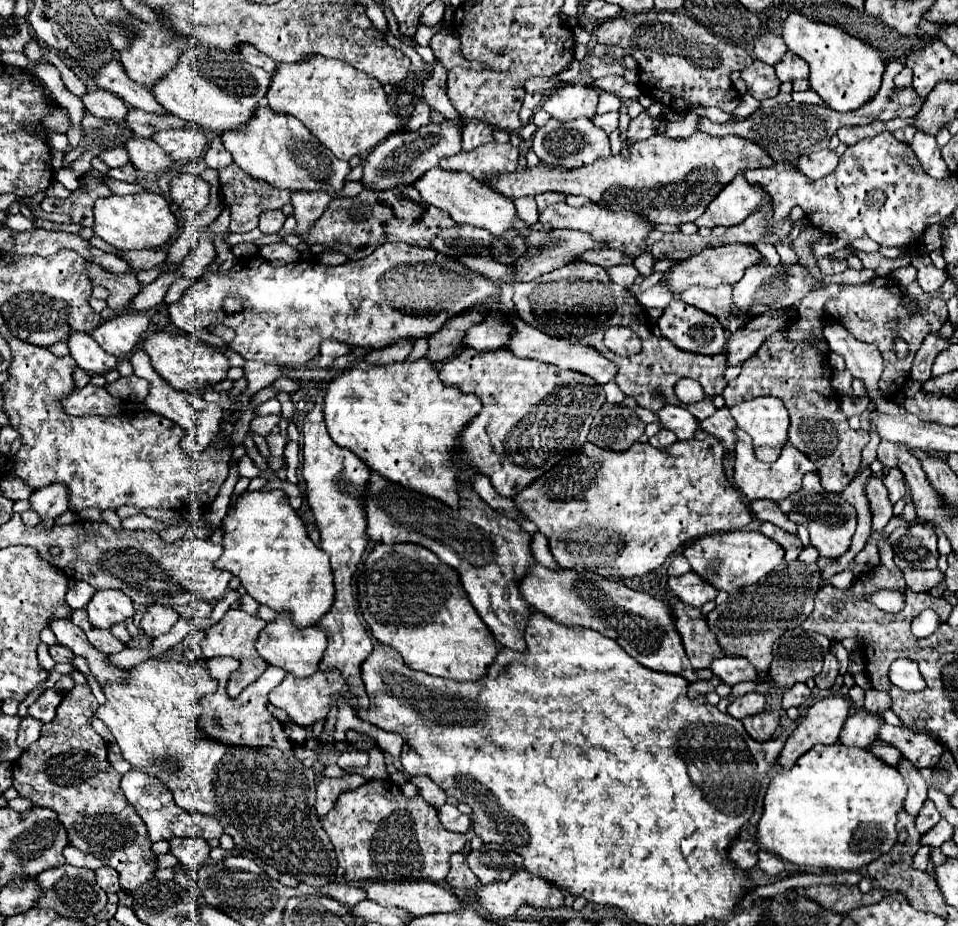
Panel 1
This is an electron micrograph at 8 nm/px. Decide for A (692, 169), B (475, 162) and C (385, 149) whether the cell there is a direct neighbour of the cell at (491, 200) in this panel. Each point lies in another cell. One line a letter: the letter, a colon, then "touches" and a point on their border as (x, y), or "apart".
A: touches (499, 193)
B: touches (464, 172)
C: touches (424, 174)

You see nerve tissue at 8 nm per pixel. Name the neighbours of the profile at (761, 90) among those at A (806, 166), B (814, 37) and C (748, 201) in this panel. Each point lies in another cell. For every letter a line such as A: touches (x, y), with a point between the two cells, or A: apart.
A: apart
B: apart
C: apart

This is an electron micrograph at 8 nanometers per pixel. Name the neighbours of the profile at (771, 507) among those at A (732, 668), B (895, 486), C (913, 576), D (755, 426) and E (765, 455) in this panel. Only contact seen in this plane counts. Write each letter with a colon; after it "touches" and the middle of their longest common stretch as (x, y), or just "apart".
A: apart
B: apart
C: apart
D: apart
E: apart

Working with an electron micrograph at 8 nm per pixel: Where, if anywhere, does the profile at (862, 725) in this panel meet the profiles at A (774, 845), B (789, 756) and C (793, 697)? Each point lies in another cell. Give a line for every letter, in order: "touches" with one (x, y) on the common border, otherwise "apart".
A: touches (853, 746)
B: touches (841, 728)
C: apart

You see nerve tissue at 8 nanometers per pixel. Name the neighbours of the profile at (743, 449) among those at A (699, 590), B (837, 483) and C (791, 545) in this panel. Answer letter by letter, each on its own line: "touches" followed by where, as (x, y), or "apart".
A: apart
B: touches (805, 455)
C: apart

